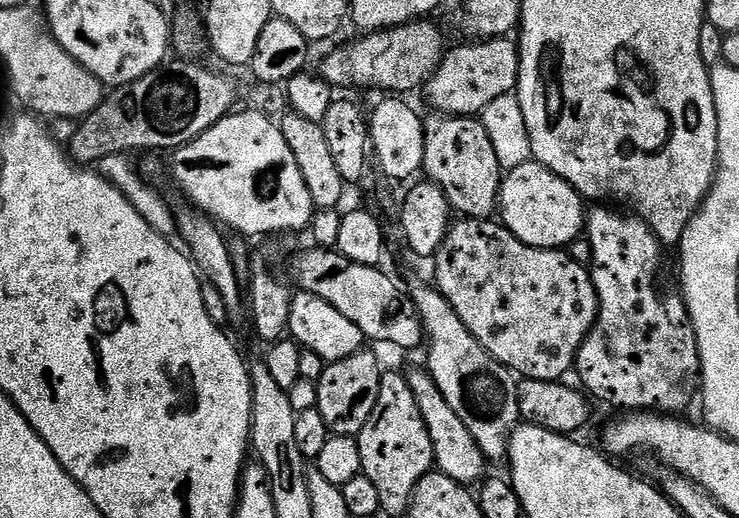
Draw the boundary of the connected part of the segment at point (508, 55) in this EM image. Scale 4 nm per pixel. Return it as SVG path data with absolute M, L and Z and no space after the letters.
M515 39L468 42L445 55L438 70L428 80L428 104L437 113L446 116L479 117L494 102L494 98L509 95L520 76L520 53Z

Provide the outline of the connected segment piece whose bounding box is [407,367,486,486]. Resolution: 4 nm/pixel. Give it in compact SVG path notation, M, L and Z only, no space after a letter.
M420 367L414 369L413 372L409 371L407 378L410 390L418 402L418 410L422 410L426 430L432 439L435 467L442 474L454 478L454 482L465 486L472 486L475 480L483 481L486 476L486 473L484 474L486 461L482 450L478 446L478 442L474 442L474 434L470 434L470 430L466 430L462 418L458 418L458 414L454 414L450 402L446 402L446 398L442 398L442 390L438 390L432 375Z

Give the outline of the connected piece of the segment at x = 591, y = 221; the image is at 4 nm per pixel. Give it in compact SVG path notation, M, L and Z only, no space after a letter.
M596 206L596 208L587 213L586 216L586 240L588 236L588 244L592 247L592 264L590 263L590 271L592 281L596 287L598 294L598 302L600 303L600 313L596 319L596 324L590 330L590 334L582 342L582 346L576 355L576 363L574 365L575 375L580 375L579 383L586 389L589 397L601 400L604 404L613 404L616 408L628 408L627 410L651 410L657 414L684 414L688 408L688 403L692 400L692 395L697 395L698 381L700 379L700 355L698 354L698 338L694 334L694 326L692 319L688 316L688 307L684 301L683 295L679 291L668 292L663 296L660 293L660 267L664 264L664 252L660 240L652 231L650 226L646 226L646 222L635 214L625 214L623 211L611 212L611 207Z

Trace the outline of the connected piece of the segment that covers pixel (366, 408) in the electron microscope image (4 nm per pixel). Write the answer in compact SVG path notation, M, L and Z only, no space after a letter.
M369 350L355 352L350 358L342 358L333 364L325 363L324 373L316 383L318 402L316 407L333 436L360 435L362 426L370 422L374 406L378 406L378 386L382 375L380 360Z

